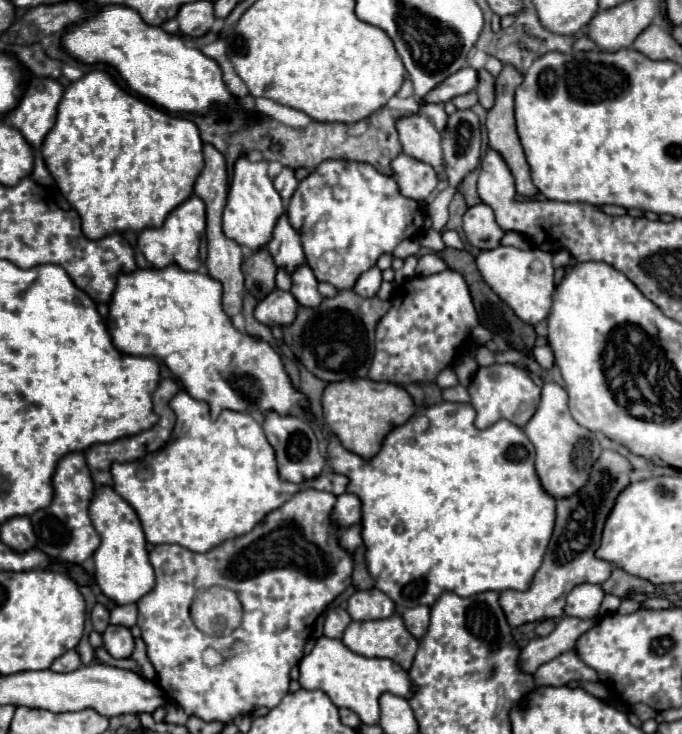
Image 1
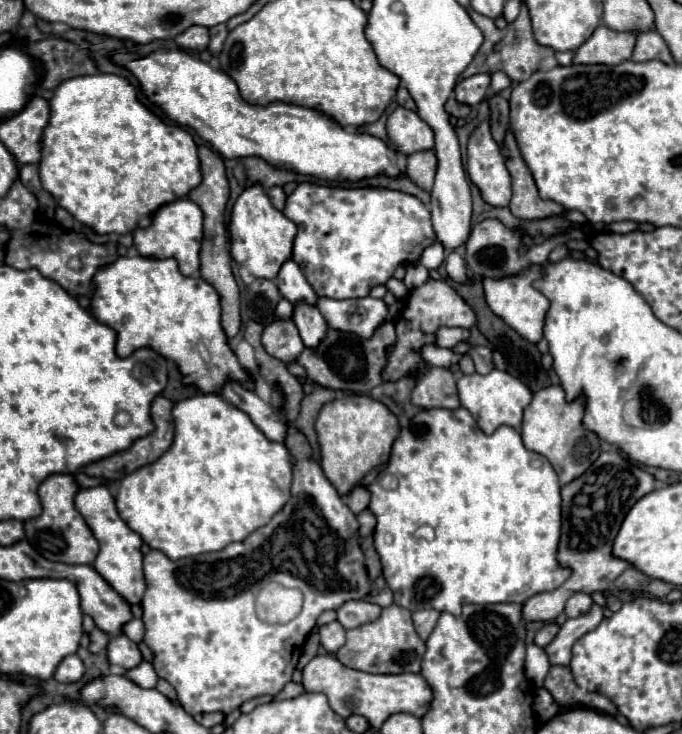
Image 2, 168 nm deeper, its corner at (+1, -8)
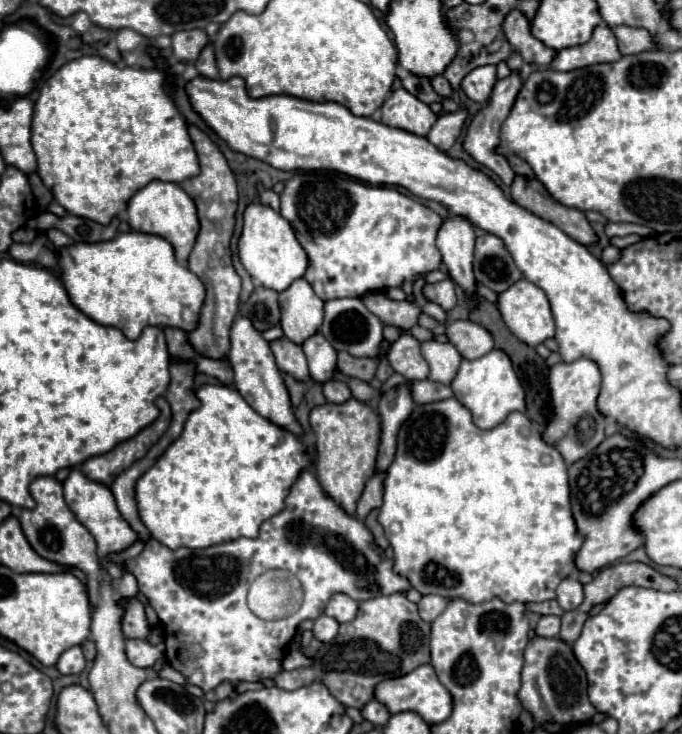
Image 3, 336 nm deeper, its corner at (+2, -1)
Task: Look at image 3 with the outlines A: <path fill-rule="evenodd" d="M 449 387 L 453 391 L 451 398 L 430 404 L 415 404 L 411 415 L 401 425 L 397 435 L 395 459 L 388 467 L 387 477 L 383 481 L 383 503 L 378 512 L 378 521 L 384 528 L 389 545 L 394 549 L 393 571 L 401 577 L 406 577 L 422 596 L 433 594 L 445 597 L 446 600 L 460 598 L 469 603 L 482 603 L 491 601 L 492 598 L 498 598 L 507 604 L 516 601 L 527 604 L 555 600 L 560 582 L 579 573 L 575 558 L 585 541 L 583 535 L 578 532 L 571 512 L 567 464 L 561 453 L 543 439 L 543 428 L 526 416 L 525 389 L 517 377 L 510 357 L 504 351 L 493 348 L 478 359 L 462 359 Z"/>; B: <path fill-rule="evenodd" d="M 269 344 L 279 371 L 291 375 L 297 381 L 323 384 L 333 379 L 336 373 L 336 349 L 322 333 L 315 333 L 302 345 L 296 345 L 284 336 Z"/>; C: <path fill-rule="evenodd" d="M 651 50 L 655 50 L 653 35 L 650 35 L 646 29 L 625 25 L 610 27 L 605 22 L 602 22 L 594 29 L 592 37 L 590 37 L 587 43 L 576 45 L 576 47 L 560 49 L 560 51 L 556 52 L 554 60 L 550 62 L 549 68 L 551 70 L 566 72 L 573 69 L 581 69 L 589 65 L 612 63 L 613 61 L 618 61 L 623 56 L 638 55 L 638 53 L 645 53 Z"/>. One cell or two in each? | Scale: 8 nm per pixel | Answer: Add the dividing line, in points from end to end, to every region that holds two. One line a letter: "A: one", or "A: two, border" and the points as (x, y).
A: two, border (452, 396), (469, 411), (471, 420), (480, 428), (493, 427), (514, 410), (524, 412)
B: two, border (301, 345), (306, 363), (310, 380)
C: two, border (610, 27), (609, 29), (617, 42), (617, 49), (623, 55)

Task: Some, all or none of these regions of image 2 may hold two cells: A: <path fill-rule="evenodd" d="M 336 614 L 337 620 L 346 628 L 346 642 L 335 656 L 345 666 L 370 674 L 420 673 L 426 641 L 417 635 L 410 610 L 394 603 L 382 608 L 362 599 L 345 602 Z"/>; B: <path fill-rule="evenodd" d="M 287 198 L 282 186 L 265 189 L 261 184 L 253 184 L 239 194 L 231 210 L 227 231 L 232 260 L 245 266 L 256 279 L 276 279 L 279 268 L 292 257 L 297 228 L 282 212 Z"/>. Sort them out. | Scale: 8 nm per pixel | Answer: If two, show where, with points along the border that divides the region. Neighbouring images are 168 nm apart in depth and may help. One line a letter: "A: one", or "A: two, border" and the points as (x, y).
A: two, border (383, 608), (374, 620), (346, 630)
B: two, border (266, 189), (265, 192), (268, 200), (281, 211)

